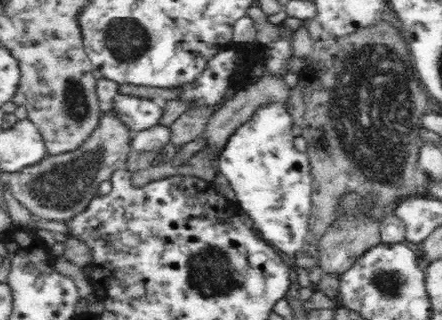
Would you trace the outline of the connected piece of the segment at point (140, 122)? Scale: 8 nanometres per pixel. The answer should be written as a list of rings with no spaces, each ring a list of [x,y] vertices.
[[[119,95],[115,100],[115,112],[134,131],[161,125],[165,116],[165,102],[159,99]]]

